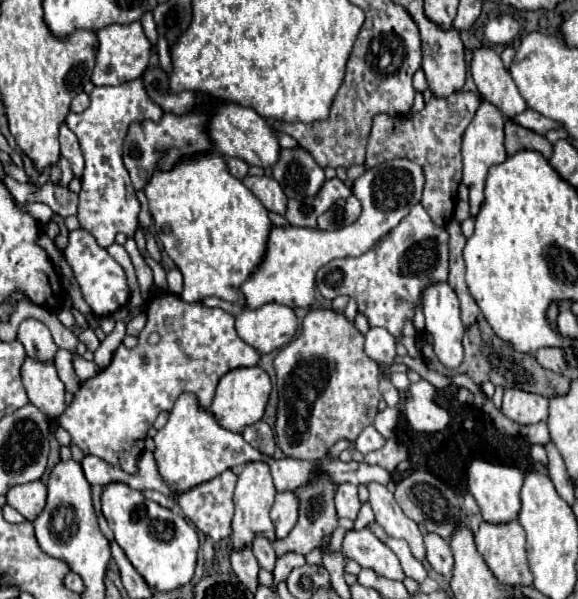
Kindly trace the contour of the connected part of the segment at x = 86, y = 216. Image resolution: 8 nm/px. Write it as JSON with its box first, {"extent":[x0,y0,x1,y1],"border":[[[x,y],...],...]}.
{"extent":[66,79,164,247],"border":[[[140,79],[122,83],[118,87],[94,87],[90,93],[90,107],[82,113],[68,113],[66,123],[76,133],[86,165],[82,173],[82,191],[78,205],[78,221],[80,225],[96,235],[96,241],[102,247],[114,243],[116,233],[124,233],[128,237],[134,235],[138,227],[140,203],[136,199],[136,189],[132,187],[130,175],[122,161],[122,147],[128,127],[136,121],[154,121],[162,119],[164,111],[154,105],[144,87],[140,87]]]}

